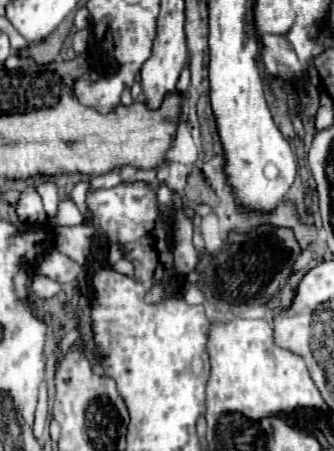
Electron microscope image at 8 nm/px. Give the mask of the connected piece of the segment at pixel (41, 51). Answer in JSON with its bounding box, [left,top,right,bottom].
[20,28,66,64]

